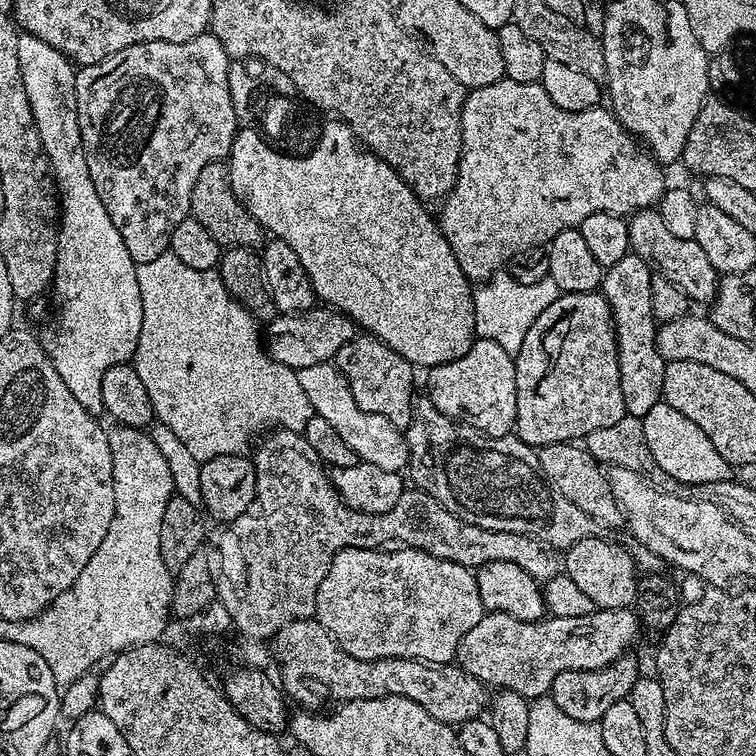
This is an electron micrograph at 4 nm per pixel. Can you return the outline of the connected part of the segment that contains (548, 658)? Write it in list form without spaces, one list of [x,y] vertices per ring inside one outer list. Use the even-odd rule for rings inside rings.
[[[602,608],[590,614],[582,614],[582,618],[549,615],[542,620],[523,620],[510,614],[490,612],[482,618],[482,622],[478,622],[478,626],[474,626],[474,630],[465,634],[462,642],[458,642],[455,663],[466,670],[466,674],[478,678],[485,686],[493,689],[517,692],[525,698],[547,696],[558,674],[566,670],[598,670],[614,662],[631,649],[628,647],[635,642],[639,632],[642,632],[640,617],[632,608]]]

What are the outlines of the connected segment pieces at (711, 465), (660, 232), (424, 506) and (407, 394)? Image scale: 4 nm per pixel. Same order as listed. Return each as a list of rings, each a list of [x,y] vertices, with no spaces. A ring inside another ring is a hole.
[[[663,402],[656,404],[650,410],[650,414],[642,417],[642,434],[646,434],[646,446],[651,463],[655,467],[657,464],[670,479],[677,480],[680,484],[703,486],[710,482],[733,479],[733,465],[728,464],[726,458],[722,458],[722,454],[718,454],[718,450],[714,450],[714,442],[710,442],[710,438],[706,438],[706,434],[702,434],[702,430],[698,430],[698,426],[694,426],[694,422],[690,422],[690,418],[686,418],[686,414],[678,414],[678,410],[674,410],[674,406]]]
[[[641,210],[631,213],[628,220],[628,229],[630,230],[631,251],[638,258],[642,258],[652,268],[657,276],[664,276],[674,286],[678,286],[688,295],[689,301],[696,300],[704,306],[711,305],[721,282],[716,268],[710,266],[710,258],[706,258],[706,250],[698,246],[696,240],[686,238],[677,238],[662,222],[659,211]]]
[[[406,490],[398,498],[398,506],[387,515],[392,520],[392,536],[403,547],[417,548],[434,558],[449,560],[473,570],[482,567],[486,562],[514,562],[522,566],[526,574],[541,582],[554,578],[562,568],[562,560],[557,549],[548,547],[540,540],[506,530],[482,530],[460,517],[450,514],[428,492]]]
[[[357,334],[342,350],[338,350],[334,361],[346,379],[348,388],[354,394],[354,402],[362,406],[362,410],[370,410],[370,414],[382,414],[382,418],[390,418],[394,426],[407,430],[412,424],[412,406],[414,395],[412,387],[416,384],[414,365],[398,350],[386,346],[378,337],[371,334]]]

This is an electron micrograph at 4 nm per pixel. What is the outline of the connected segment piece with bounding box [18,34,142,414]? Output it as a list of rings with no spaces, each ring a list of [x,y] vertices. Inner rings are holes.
[[[21,34],[18,38],[18,66],[22,66],[22,82],[26,86],[26,98],[30,98],[30,110],[34,114],[34,122],[38,126],[38,138],[42,138],[44,153],[48,159],[48,165],[52,167],[52,178],[56,182],[58,193],[58,203],[60,206],[60,223],[56,237],[58,238],[58,250],[56,251],[56,273],[52,279],[50,296],[56,299],[56,317],[52,320],[52,329],[46,336],[46,347],[48,356],[54,362],[54,370],[58,370],[62,382],[70,389],[70,394],[82,402],[82,406],[87,412],[100,414],[104,412],[102,402],[102,374],[110,370],[110,366],[115,364],[129,363],[135,357],[138,346],[138,334],[142,334],[142,294],[138,290],[137,264],[130,258],[130,250],[126,250],[126,242],[122,242],[122,234],[118,234],[118,229],[114,227],[114,222],[110,222],[110,214],[106,214],[106,206],[102,206],[102,198],[98,198],[98,190],[94,190],[94,182],[90,182],[90,166],[86,166],[86,154],[82,146],[82,134],[78,130],[78,110],[76,109],[76,73],[72,61],[67,60],[61,52],[54,50],[50,42],[42,42],[42,38],[34,38],[27,34]]]

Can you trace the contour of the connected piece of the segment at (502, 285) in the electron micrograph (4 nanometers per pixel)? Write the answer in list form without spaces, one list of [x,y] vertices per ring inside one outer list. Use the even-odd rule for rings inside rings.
[[[506,270],[496,272],[488,281],[481,283],[473,293],[475,298],[475,330],[479,339],[496,342],[513,358],[522,348],[522,341],[534,320],[560,295],[557,283],[546,278],[525,286]]]

